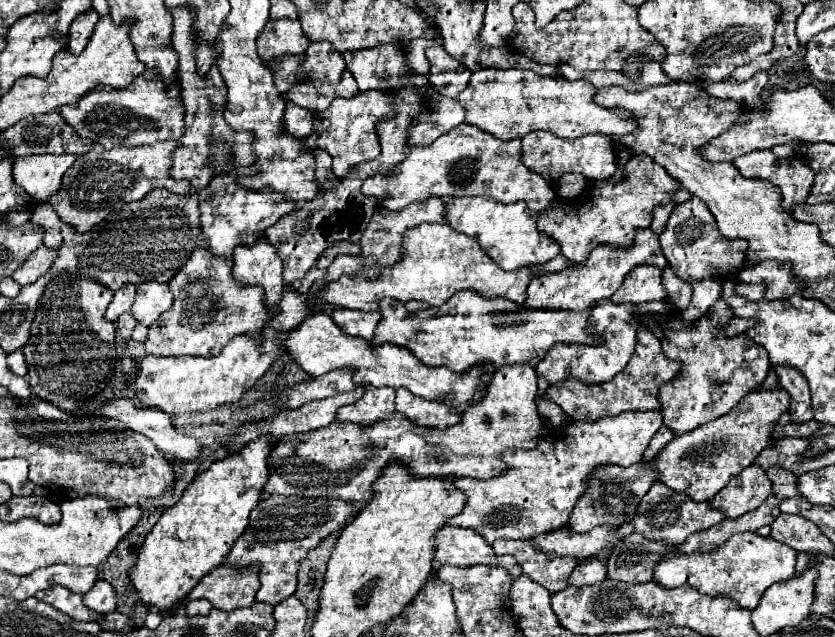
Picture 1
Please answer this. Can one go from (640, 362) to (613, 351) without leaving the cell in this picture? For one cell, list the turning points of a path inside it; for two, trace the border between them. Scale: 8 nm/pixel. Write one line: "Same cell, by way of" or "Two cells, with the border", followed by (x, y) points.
Two cells, with the border (568, 381), (576, 379), (584, 384), (605, 384), (606, 382), (611, 382), (616, 377), (616, 374), (621, 372), (630, 361), (636, 344)

